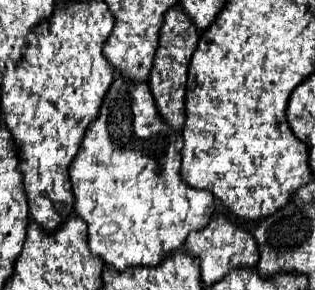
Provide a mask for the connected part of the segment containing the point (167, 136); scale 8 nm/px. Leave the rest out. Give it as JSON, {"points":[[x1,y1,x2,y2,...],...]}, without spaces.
{"points":[[115,74,99,116,87,128,79,154,69,168,75,196,73,210,85,220,87,244,91,252,105,262,105,266,115,268,117,272,129,266,159,266,163,258,181,248,191,232,203,230,209,224,215,210,213,194,191,188,181,180,181,154,175,150,175,142,177,132,159,118,149,86,125,82]]}

